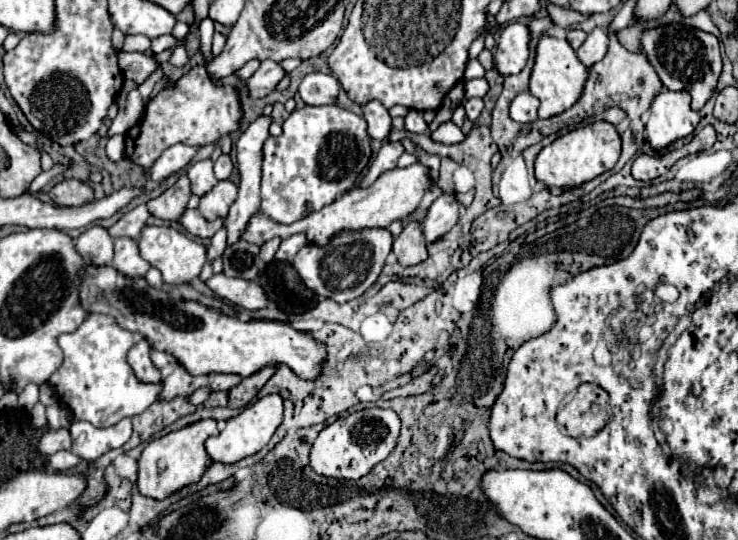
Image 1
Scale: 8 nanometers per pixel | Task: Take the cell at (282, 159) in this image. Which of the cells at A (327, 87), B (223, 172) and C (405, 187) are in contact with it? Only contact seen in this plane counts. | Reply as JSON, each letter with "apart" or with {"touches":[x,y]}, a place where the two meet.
{"A":{"touches":[320,105]},"B":"apart","C":{"touches":[309,212]}}

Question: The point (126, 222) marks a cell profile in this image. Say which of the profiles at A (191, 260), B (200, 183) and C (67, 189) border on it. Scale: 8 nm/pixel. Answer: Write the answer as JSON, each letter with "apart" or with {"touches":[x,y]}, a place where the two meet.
{"A":{"touches":[140,232]},"B":"apart","C":"apart"}

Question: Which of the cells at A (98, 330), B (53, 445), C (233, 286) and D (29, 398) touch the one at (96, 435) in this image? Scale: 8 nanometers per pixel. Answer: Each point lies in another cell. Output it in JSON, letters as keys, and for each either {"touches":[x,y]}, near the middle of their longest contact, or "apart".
{"A":{"touches":[99,426]},"B":{"touches":[70,438]},"C":"apart","D":"apart"}

